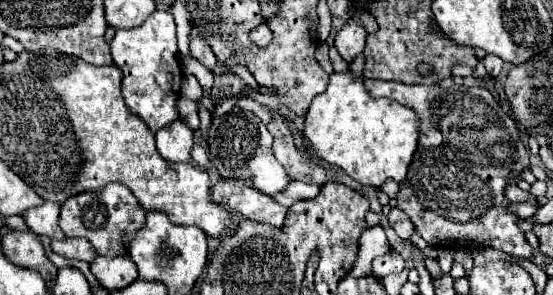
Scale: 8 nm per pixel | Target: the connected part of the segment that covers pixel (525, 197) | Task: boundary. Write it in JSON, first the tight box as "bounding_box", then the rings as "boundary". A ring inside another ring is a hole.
{"bounding_box":[505,183,535,201],"boundary":[[[509,183],[507,187],[505,187],[505,199],[507,201],[535,201],[535,197],[531,195],[531,193],[527,193],[527,191],[521,191],[515,183]]]}

